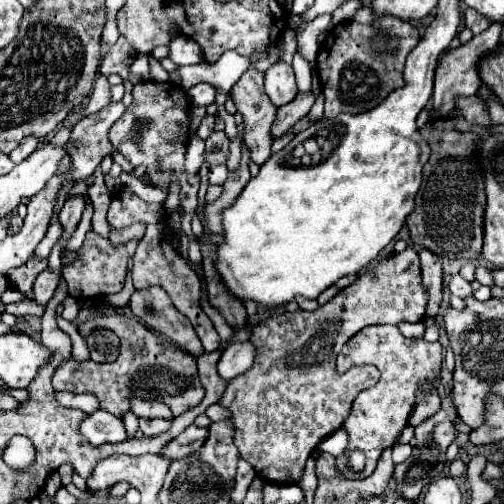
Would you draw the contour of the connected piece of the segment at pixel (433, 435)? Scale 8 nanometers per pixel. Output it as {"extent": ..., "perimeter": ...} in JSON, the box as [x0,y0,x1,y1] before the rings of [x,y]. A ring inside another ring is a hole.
{"extent":[394,394,458,502],"perimeter":[[[448,394],[442,400],[440,410],[414,428],[414,436],[416,436],[416,444],[418,446],[414,446],[412,448],[412,456],[404,464],[398,464],[396,470],[394,470],[394,476],[402,478],[402,480],[396,482],[396,490],[400,492],[402,498],[414,502],[418,498],[418,494],[422,492],[422,488],[426,484],[430,484],[436,476],[442,474],[444,464],[446,464],[446,448],[452,444],[452,440],[456,436],[456,418],[458,418],[456,406],[452,406],[452,396]]]}

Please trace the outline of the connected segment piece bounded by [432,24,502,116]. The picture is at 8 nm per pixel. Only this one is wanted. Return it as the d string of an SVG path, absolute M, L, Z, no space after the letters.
M502 24L490 26L482 34L474 36L468 44L458 46L454 50L448 50L444 54L444 58L440 60L440 66L436 70L434 94L432 94L432 108L440 116L446 116L448 112L454 110L454 98L456 98L456 94L458 96L474 96L478 92L478 88L482 86L482 80L480 80L480 74L478 74L478 64L480 64L482 58L486 58L488 54L492 54L496 50L496 44L500 40L500 30L502 30Z

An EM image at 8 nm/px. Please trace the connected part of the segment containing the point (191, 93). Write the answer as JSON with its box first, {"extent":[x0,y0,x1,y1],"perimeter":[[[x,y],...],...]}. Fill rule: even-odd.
{"extent":[188,84,214,106],"perimeter":[[[196,84],[188,90],[188,100],[192,106],[210,106],[214,102],[214,88],[210,84]]]}

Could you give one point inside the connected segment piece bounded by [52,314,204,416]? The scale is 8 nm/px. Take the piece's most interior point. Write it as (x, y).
(150, 366)

